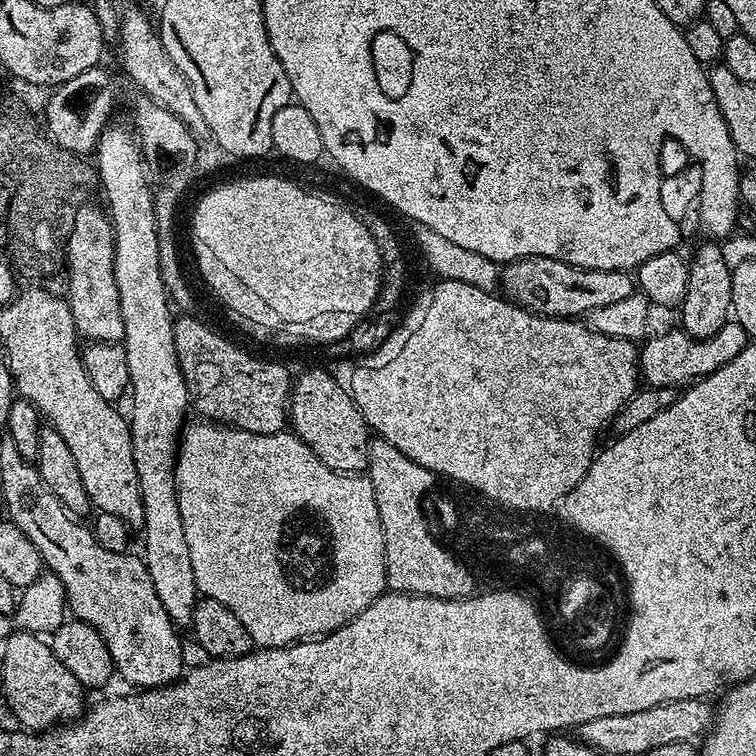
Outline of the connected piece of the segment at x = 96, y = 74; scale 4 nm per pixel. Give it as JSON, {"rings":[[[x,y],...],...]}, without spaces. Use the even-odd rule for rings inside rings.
{"rings":[[[97,66],[78,74],[59,85],[48,100],[48,125],[46,131],[59,148],[67,152],[88,154],[95,149],[100,135],[110,123],[108,115],[116,104],[116,88],[104,66]]]}

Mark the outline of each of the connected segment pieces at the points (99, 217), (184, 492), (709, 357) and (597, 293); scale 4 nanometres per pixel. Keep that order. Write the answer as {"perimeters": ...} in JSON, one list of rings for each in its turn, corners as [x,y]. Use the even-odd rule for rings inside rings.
{"perimeters":[[[[84,202],[79,205],[80,208],[72,216],[72,229],[68,232],[68,293],[66,299],[70,306],[70,314],[74,318],[74,326],[81,337],[85,336],[88,342],[120,342],[124,339],[122,330],[122,306],[118,298],[118,282],[114,282],[114,258],[116,254],[116,233],[112,231],[112,221],[103,207],[95,208],[94,205]]],[[[215,422],[196,423],[200,424],[189,423],[187,427],[183,429],[182,439],[178,445],[178,455],[176,458],[178,510],[182,510],[182,526],[186,529],[186,546],[190,546],[190,563],[194,566],[196,590],[201,597],[209,596],[210,598],[214,598],[214,602],[222,602],[222,606],[227,606],[231,612],[238,617],[238,622],[242,622],[242,626],[246,626],[246,634],[250,634],[250,638],[256,648],[284,648],[288,644],[295,644],[297,640],[319,638],[326,632],[333,632],[341,628],[343,624],[348,624],[358,613],[362,610],[366,610],[366,606],[370,606],[377,598],[384,595],[386,591],[386,581],[388,579],[388,571],[384,565],[384,535],[382,534],[382,522],[378,518],[378,502],[374,498],[374,486],[368,481],[367,475],[349,474],[347,472],[335,472],[334,470],[330,470],[330,466],[326,466],[322,463],[318,458],[318,454],[314,454],[314,450],[310,450],[310,446],[303,444],[295,434],[259,436],[258,434],[250,434],[241,428],[229,428]]],[[[735,322],[724,324],[718,334],[705,341],[695,340],[683,330],[654,336],[645,339],[640,348],[640,375],[645,385],[654,388],[679,389],[689,382],[699,380],[701,376],[708,376],[714,370],[734,362],[734,358],[738,358],[738,354],[742,354],[750,342],[748,331]]],[[[527,256],[525,260],[513,260],[503,265],[498,276],[503,295],[537,316],[557,318],[584,318],[602,310],[602,306],[614,306],[614,302],[626,302],[634,295],[634,276],[631,271],[590,270],[567,264],[545,256]]]]}

